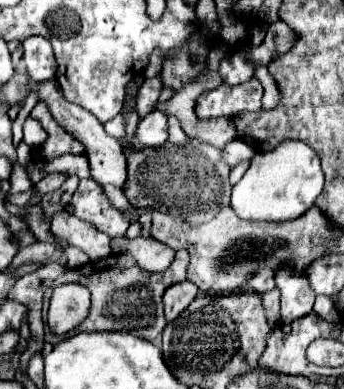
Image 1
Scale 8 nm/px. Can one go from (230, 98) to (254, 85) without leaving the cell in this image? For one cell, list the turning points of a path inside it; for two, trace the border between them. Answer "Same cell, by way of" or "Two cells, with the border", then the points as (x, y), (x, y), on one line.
Same cell, by way of (243, 93)

